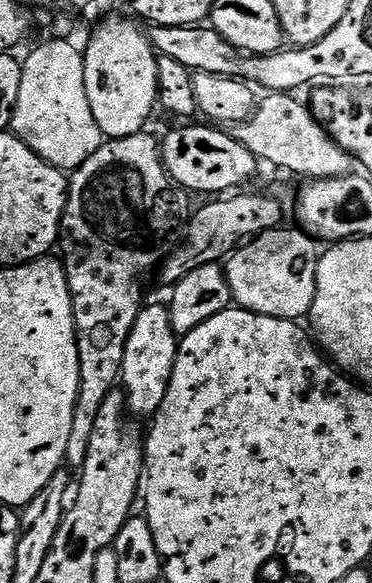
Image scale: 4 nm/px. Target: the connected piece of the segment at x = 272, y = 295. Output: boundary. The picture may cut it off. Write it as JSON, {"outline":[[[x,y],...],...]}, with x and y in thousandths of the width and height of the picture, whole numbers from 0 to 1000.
{"outline":[[[755,388],[645,420],[608,448],[626,516],[667,535],[726,545],[815,551],[839,533],[849,503],[852,413],[804,389]]]}

